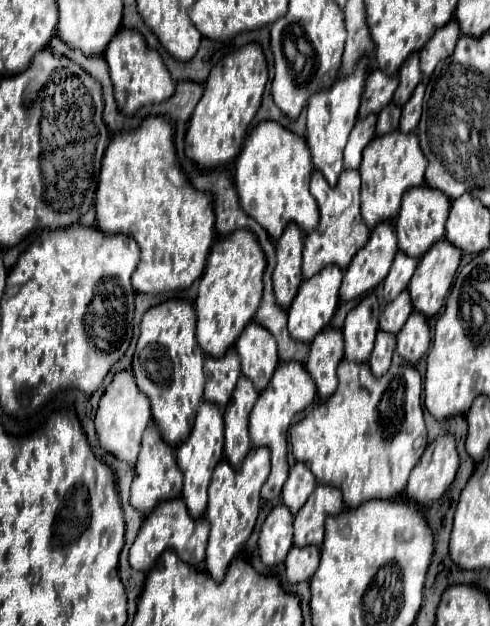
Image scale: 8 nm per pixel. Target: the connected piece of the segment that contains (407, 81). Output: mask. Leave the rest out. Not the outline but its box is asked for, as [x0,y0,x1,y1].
[393,53,421,107]

